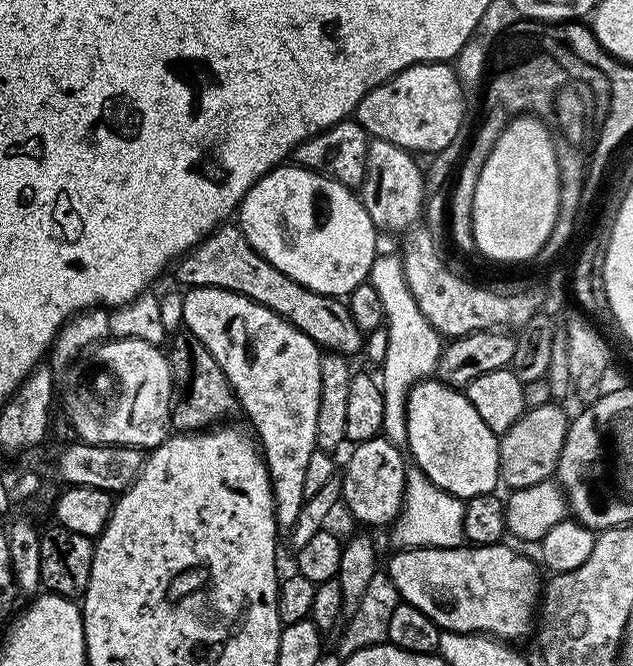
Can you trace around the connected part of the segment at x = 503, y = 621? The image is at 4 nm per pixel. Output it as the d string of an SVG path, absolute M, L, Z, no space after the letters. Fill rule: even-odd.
M507 543L461 546L459 548L409 548L396 550L388 560L388 580L396 587L399 599L418 606L445 632L471 632L505 642L517 642L534 628L534 613L542 595L542 579L536 573L535 559L527 560L520 552L507 548Z

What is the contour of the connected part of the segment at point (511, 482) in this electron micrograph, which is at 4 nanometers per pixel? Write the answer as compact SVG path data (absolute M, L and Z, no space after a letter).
M555 403L538 406L525 411L523 416L499 437L500 442L500 480L508 490L525 488L552 480L560 455L566 443L570 423L569 413L556 408Z

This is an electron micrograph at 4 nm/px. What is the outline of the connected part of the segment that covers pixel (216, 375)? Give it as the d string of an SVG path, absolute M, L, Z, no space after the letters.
M183 334L172 344L170 363L177 377L192 376L185 386L184 392L177 391L172 405L172 428L177 433L188 434L193 430L208 430L217 422L224 422L232 411L237 411L238 401L226 374L222 374L222 366L214 362L210 350L202 346L191 335Z

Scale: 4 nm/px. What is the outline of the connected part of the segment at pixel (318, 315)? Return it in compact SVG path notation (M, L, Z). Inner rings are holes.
M225 222L211 232L195 248L184 253L174 265L176 280L188 288L221 288L242 294L290 322L302 334L319 344L321 349L355 357L365 344L365 333L351 316L349 305L339 296L318 294L282 274L262 254L258 254L235 223Z

